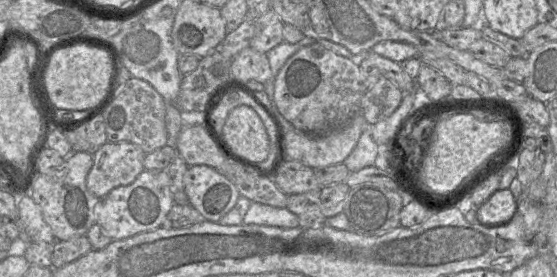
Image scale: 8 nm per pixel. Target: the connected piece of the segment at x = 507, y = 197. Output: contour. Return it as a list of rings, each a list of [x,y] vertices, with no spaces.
[[[509,188],[497,190],[477,208],[477,219],[483,225],[506,223],[512,216],[517,201]]]

